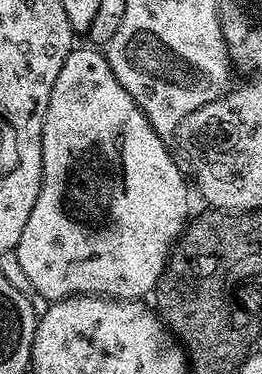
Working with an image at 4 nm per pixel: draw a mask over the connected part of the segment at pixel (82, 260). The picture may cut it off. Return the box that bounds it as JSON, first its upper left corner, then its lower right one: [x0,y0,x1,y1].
[17,48,191,300]

